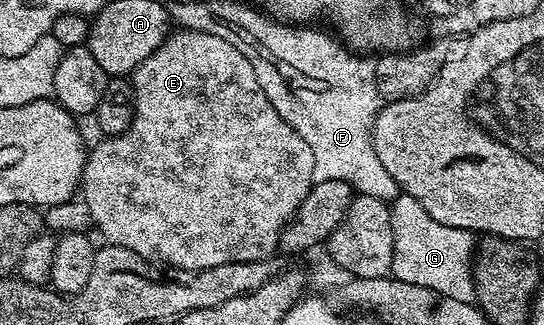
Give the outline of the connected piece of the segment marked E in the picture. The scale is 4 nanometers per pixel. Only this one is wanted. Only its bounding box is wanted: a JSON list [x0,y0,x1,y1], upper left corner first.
[81,29,313,271]

